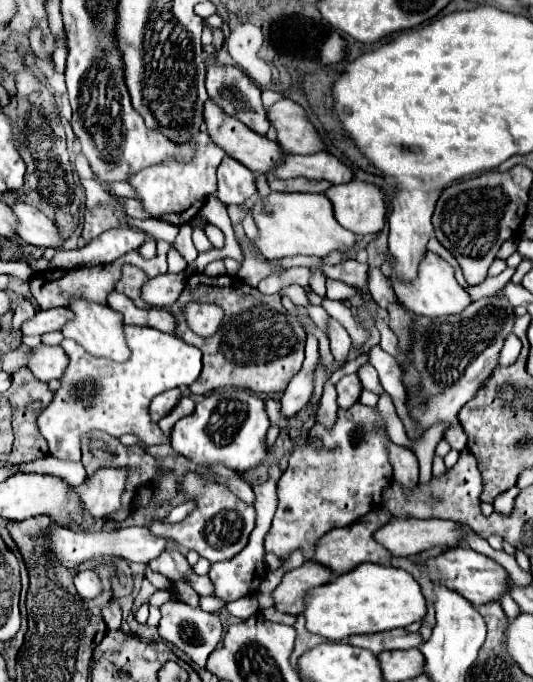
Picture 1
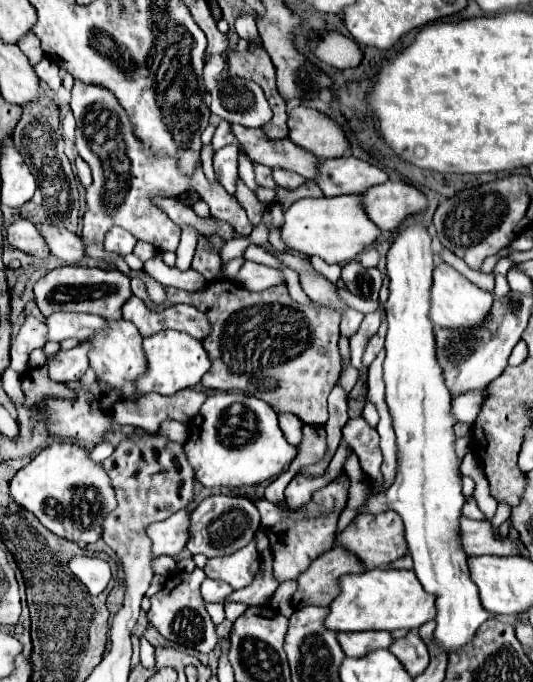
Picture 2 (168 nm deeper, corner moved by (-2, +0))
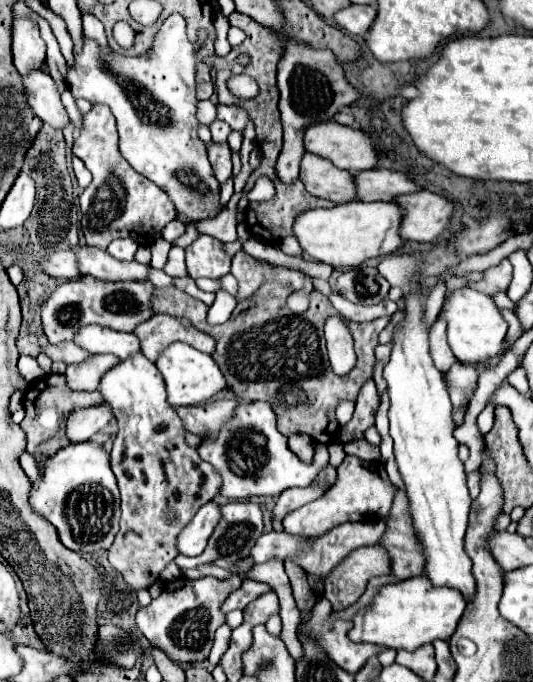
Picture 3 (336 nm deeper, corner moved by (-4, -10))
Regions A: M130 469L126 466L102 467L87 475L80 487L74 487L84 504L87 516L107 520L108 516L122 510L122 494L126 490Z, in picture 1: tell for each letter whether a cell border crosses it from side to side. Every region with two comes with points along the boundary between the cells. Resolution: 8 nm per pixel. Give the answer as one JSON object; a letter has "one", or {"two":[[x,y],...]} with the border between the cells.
{"A":"one"}

